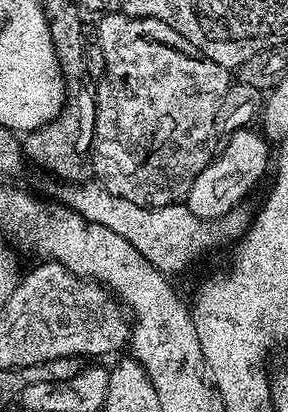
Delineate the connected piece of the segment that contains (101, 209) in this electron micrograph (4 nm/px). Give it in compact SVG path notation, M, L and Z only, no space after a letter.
M98 182L87 183L60 183L58 199L66 207L85 217L89 223L100 224L113 230L113 234L121 234L125 242L134 246L156 270L164 274L183 272L194 260L201 259L210 248L215 248L218 244L227 244L230 240L238 241L253 222L252 213L247 213L246 207L243 206L229 210L212 222L197 218L197 214L188 210L183 202L160 208L146 208L137 206L137 202L129 202L116 196L110 187Z

